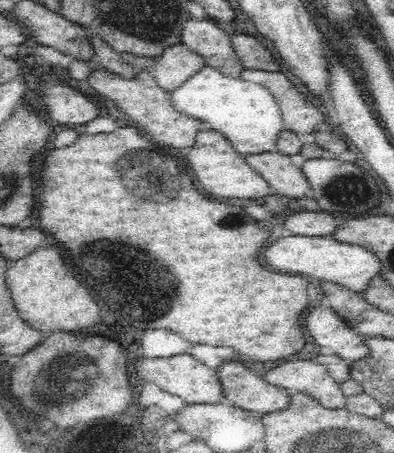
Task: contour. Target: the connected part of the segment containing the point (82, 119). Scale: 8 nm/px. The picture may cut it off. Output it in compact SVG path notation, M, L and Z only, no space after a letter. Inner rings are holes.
M72 86L50 88L48 96L44 96L44 102L50 106L50 111L46 111L46 114L62 125L88 124L102 116L100 104Z

